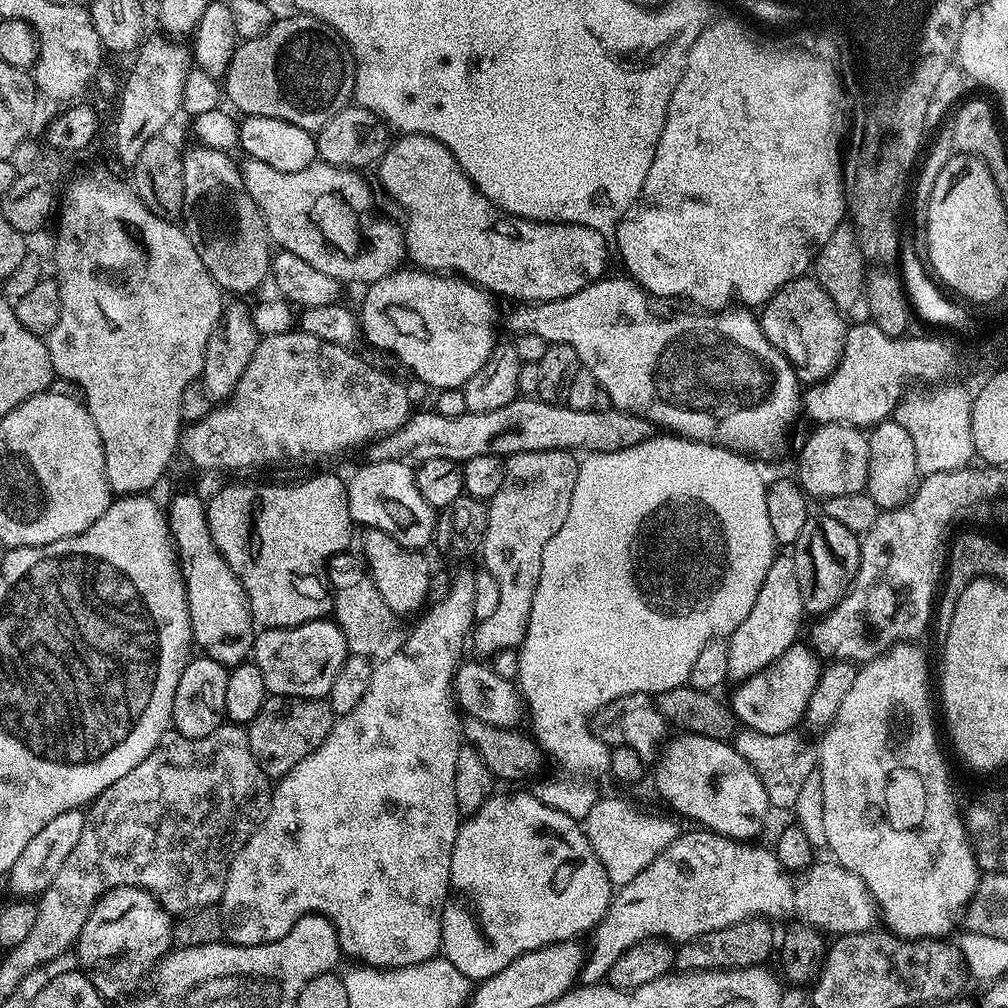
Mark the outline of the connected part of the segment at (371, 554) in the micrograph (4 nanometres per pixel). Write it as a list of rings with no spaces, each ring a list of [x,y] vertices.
[[[364,528],[362,534],[364,534],[362,549],[364,562],[374,578],[374,586],[378,586],[378,594],[382,594],[382,602],[386,602],[386,606],[390,606],[390,610],[397,617],[408,616],[416,611],[419,613],[425,607],[424,599],[427,598],[428,587],[432,584],[428,564],[424,561],[425,553],[402,546],[390,534],[377,528]]]

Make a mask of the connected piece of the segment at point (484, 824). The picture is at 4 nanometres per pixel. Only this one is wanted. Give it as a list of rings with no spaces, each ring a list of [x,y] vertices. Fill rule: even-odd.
[[[531,791],[508,792],[505,796],[493,794],[480,809],[471,813],[461,823],[454,838],[454,850],[450,854],[450,888],[451,892],[444,904],[442,914],[442,938],[440,939],[442,956],[443,959],[451,962],[469,982],[479,982],[498,974],[498,970],[510,966],[510,962],[514,962],[514,958],[522,954],[544,948],[547,944],[558,944],[562,940],[576,940],[582,932],[591,933],[606,914],[614,895],[614,885],[610,882],[598,854],[594,854],[594,846],[590,846],[588,835],[585,834],[583,827],[574,818],[562,814],[562,810],[554,810],[554,806],[546,806],[546,802],[542,802]]]

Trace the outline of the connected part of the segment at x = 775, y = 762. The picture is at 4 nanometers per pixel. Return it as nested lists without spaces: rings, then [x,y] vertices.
[[[752,728],[741,729],[735,736],[733,747],[736,752],[750,762],[750,766],[758,774],[763,789],[766,790],[769,805],[773,808],[793,809],[798,800],[803,783],[817,769],[818,756],[815,749],[805,746],[795,731],[782,734],[763,734]]]

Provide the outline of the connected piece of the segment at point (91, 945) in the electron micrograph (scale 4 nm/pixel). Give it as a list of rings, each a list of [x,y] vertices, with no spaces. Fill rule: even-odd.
[[[129,884],[111,888],[96,901],[88,911],[86,926],[82,926],[74,951],[79,967],[105,1001],[131,997],[140,979],[147,972],[149,975],[158,961],[168,955],[174,944],[171,922],[169,913],[155,896]]]

